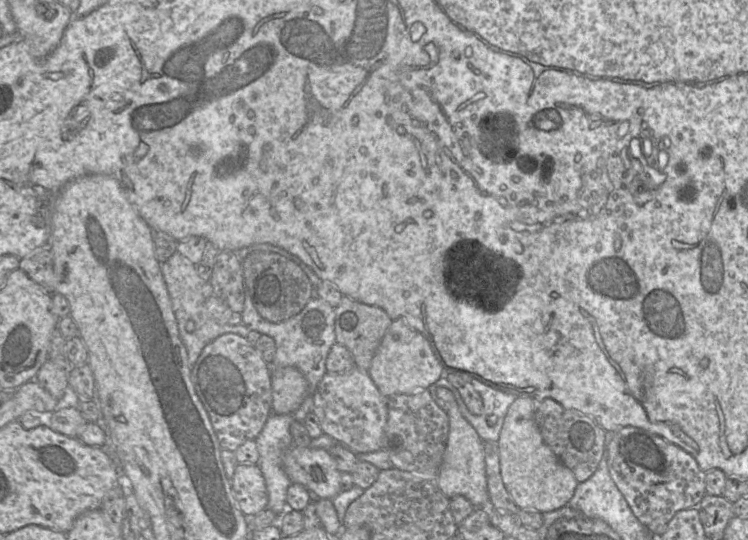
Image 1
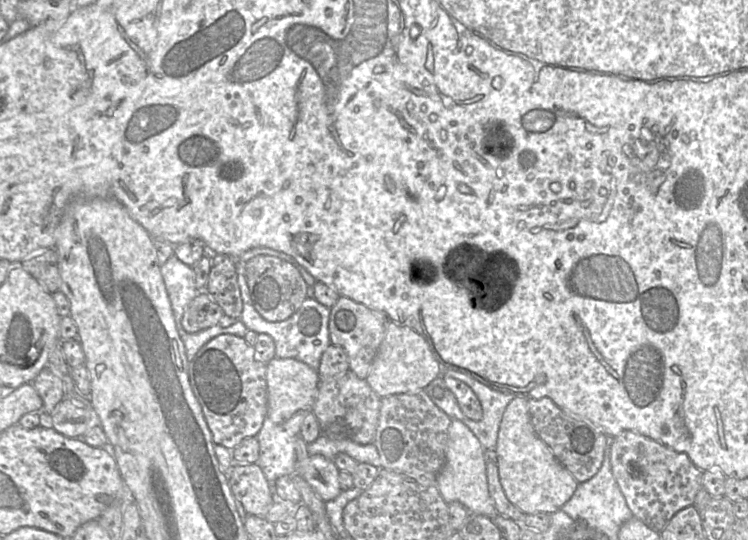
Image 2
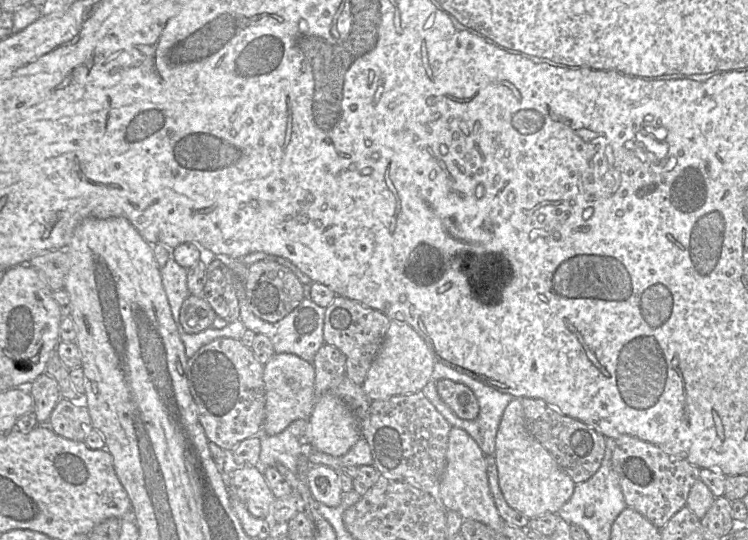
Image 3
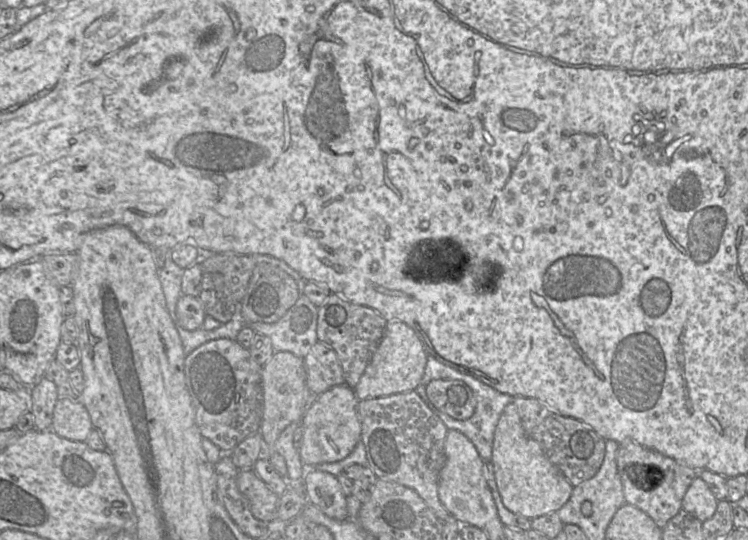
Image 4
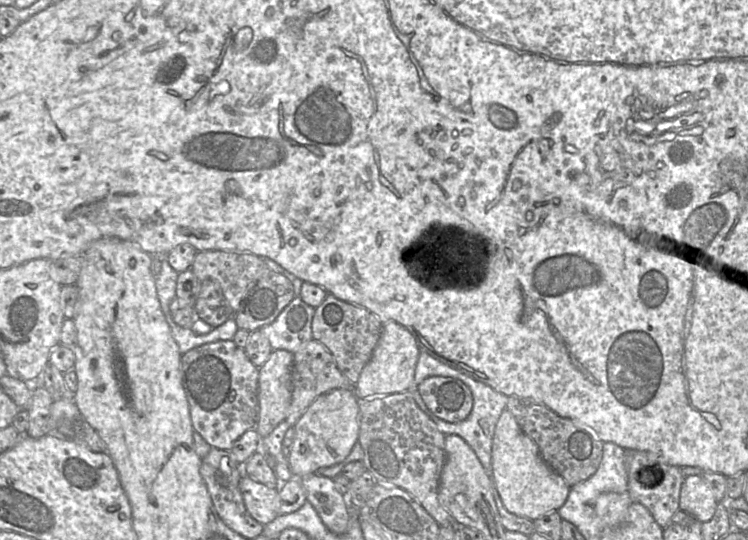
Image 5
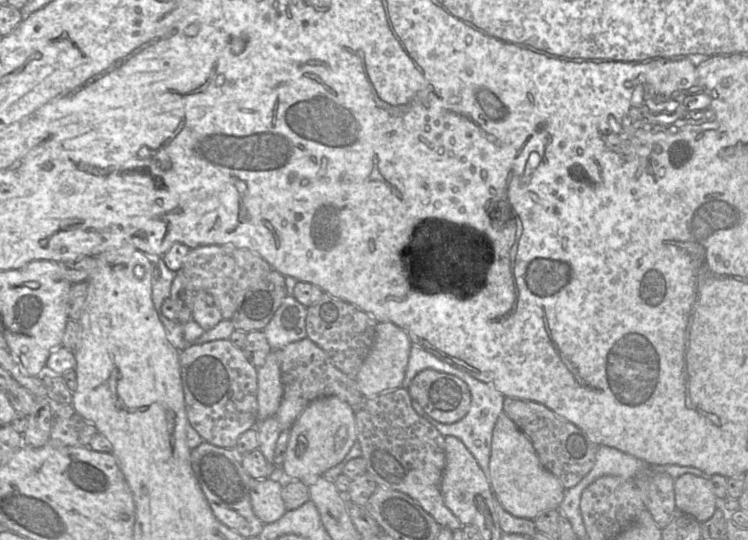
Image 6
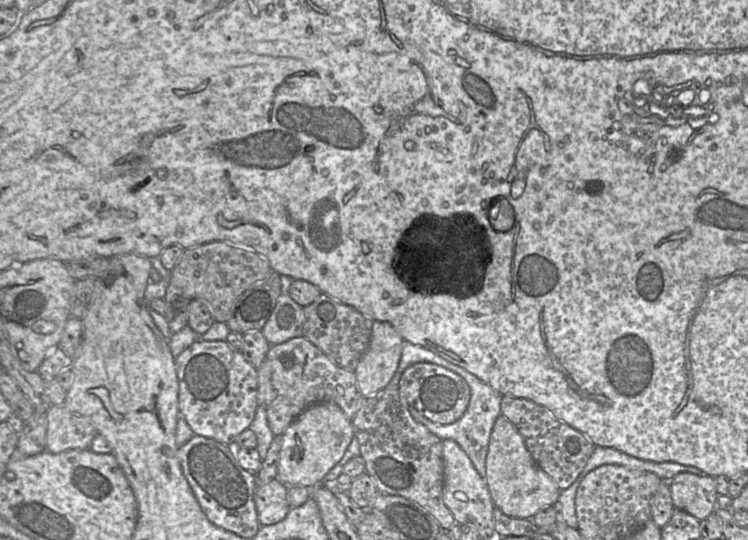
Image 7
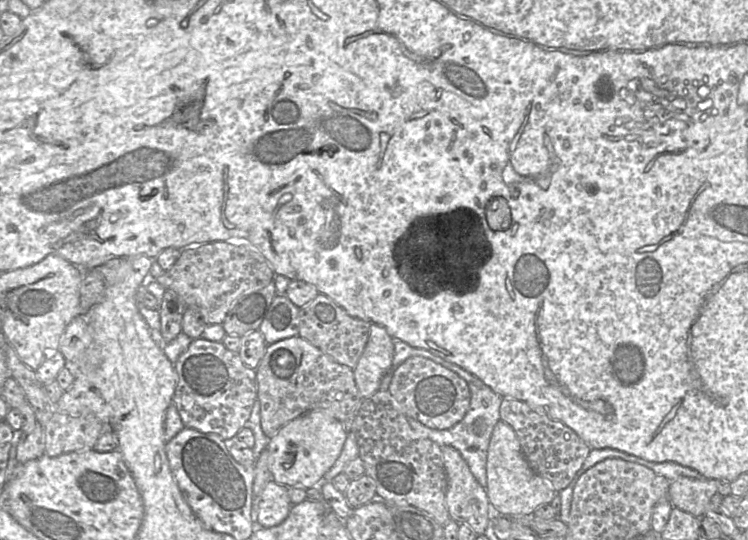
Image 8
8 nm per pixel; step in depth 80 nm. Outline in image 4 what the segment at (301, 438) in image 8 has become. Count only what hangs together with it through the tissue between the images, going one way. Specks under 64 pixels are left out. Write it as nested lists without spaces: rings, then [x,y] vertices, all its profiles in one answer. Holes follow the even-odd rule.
[[[345,383],[334,386],[315,400],[301,419],[303,428],[299,454],[303,465],[315,466],[333,463],[346,458],[361,439],[361,423],[358,414],[359,399],[354,389]]]

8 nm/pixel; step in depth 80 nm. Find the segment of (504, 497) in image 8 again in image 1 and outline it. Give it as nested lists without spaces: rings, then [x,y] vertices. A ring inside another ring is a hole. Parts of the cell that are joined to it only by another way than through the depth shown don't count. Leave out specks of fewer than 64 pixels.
[[[517,397],[509,406],[497,442],[501,477],[518,507],[546,513],[569,503],[578,481],[545,443],[534,418],[533,398]]]

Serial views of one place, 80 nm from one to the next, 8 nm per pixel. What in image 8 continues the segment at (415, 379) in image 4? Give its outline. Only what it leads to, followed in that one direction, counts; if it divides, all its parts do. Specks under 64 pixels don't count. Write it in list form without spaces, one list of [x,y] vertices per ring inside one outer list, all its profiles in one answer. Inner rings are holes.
[[[372,323],[364,351],[353,370],[362,399],[379,390],[382,377],[392,365],[393,355],[393,338],[383,326]]]

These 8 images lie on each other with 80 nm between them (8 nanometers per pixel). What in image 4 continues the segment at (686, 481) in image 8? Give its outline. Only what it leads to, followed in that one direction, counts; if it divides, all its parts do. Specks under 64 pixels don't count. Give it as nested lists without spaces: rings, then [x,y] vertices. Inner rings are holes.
[[[696,476],[683,497],[682,509],[704,522],[715,513],[717,502],[707,484]]]

